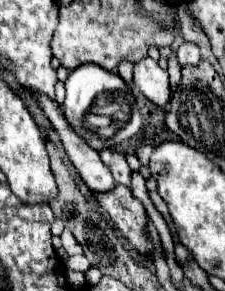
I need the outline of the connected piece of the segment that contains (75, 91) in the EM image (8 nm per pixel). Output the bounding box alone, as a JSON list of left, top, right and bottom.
[62,64,142,150]

